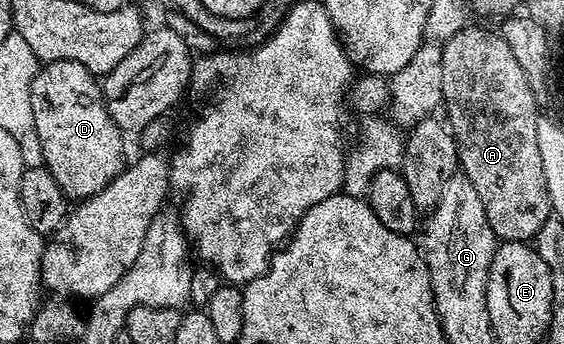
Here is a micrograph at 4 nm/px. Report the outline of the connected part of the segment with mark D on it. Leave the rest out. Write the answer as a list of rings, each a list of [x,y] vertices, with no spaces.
[[[78,62],[44,64],[37,71],[32,83],[32,105],[38,142],[42,142],[43,167],[47,168],[50,174],[54,174],[54,182],[58,182],[65,196],[76,202],[93,196],[102,191],[125,167],[125,137],[104,106],[104,93],[97,77],[88,72],[86,66],[78,66]]]

